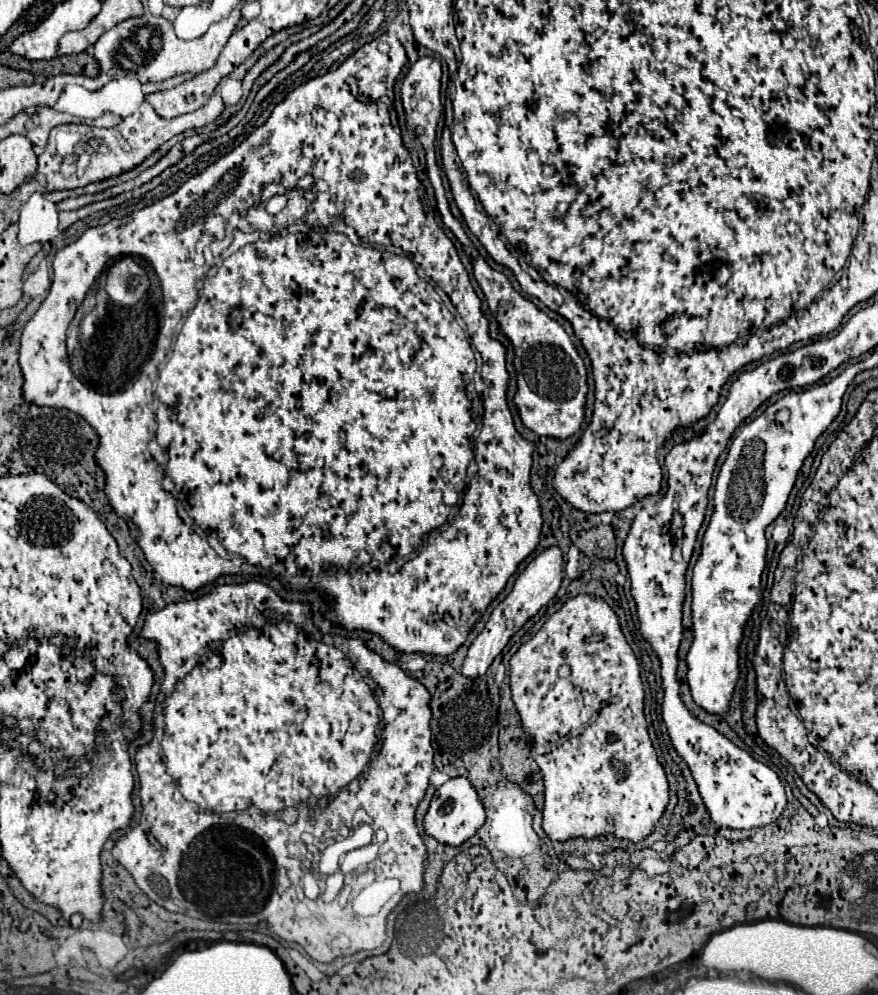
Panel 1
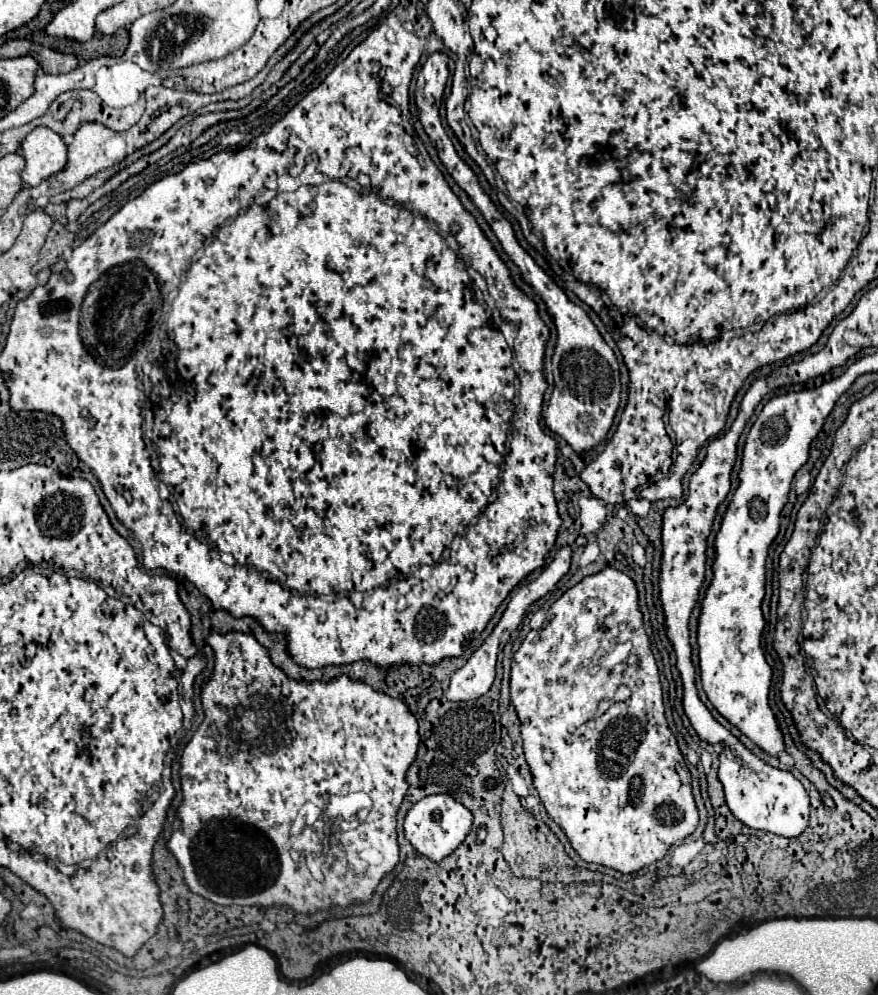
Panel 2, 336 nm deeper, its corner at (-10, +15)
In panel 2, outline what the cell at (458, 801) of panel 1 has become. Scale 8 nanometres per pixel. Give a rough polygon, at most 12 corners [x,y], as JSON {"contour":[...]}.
{"contour":[[452,795],[408,811],[404,835],[440,861],[470,833],[472,811]]}

